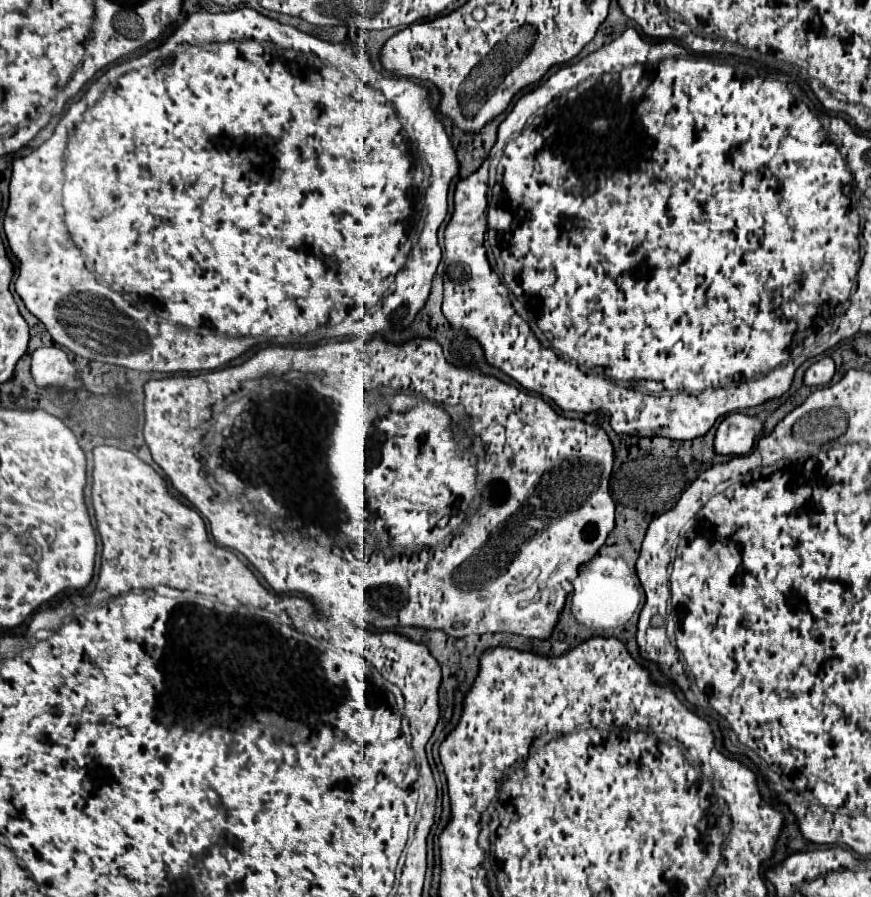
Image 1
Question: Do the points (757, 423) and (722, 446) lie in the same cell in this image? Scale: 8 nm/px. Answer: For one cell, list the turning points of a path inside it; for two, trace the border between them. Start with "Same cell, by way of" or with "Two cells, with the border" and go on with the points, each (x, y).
Same cell, by way of (740, 434)

